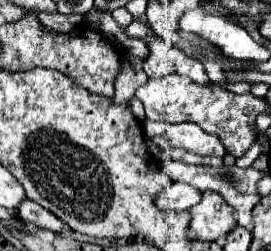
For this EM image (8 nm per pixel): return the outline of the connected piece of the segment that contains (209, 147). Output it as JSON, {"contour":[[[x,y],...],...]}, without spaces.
{"contour":[[[197,123],[169,125],[165,135],[153,137],[153,143],[165,153],[169,149],[179,147],[197,155],[217,155],[217,157],[225,155],[225,147],[221,145],[221,139],[217,135],[205,133]]]}

